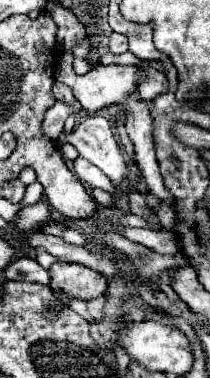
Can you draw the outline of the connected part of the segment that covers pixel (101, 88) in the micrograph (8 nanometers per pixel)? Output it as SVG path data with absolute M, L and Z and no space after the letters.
M66 53L60 55L60 59L56 63L56 69L54 69L56 81L62 81L64 85L68 85L74 91L80 105L88 113L94 113L94 111L98 111L102 107L108 107L110 103L126 101L132 93L138 91L140 73L142 71L138 71L138 65L98 65L98 67L90 69L86 75L76 75L72 71L72 55L66 55Z

